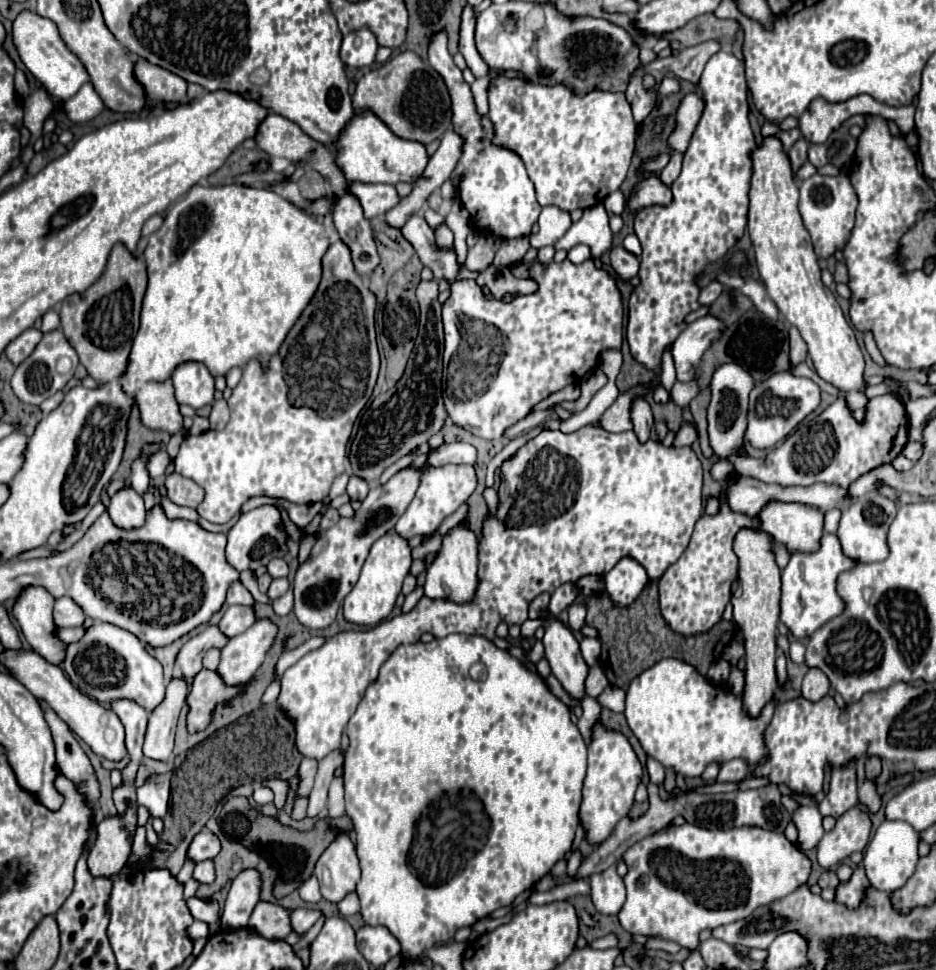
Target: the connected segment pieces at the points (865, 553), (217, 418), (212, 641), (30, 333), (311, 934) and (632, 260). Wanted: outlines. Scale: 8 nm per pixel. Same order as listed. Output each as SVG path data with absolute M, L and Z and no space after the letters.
M866 493L866 497L858 497L856 501L852 501L850 507L842 511L842 519L838 527L838 539L842 543L844 555L856 563L884 561L888 557L886 533L888 533L890 523L894 521L894 513L896 513L894 501L878 493Z
M224 399L214 401L212 413L210 413L210 417L208 417L208 419L210 419L210 429L222 429L222 427L226 425L228 417L230 417L230 413L228 413L226 401L224 401Z
M204 627L202 633L198 633L188 643L182 645L182 649L176 655L174 665L184 675L184 679L192 679L202 669L204 653L212 647L222 649L222 645L226 645L226 641L228 641L228 637L222 637L222 633L218 633L218 627Z
M26 329L20 337L16 337L8 347L6 347L6 357L14 363L14 365L20 365L34 349L36 345L40 343L42 339L42 333L38 329Z
M321 916L312 926L312 928L304 934L301 940L292 946L295 953L298 953L301 949L312 943L312 941L317 937L318 933L320 933L325 920L325 916Z
M612 247L610 265L616 271L616 275L620 279L624 279L624 281L630 281L632 277L636 277L638 269L640 269L640 261L622 247Z

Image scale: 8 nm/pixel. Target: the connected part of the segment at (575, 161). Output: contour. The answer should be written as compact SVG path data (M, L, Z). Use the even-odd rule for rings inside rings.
M496 77L494 81L498 81L498 89L488 95L488 117L494 125L492 143L514 151L524 161L528 177L536 187L538 203L542 207L554 205L562 211L588 209L602 203L608 193L616 191L622 185L630 167L636 139L636 121L632 117L632 109L624 93L594 89L586 95L576 95L570 87L562 83L550 87L506 77Z

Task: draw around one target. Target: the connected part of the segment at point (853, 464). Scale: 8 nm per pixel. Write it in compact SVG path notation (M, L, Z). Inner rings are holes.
M884 395L884 397L874 397L870 399L870 417L866 417L866 425L858 425L854 417L850 417L850 411L846 405L842 405L842 399L836 399L826 411L822 411L818 417L814 417L808 423L800 423L794 433L784 439L782 445L770 449L764 457L752 459L749 455L732 455L729 461L736 465L736 471L742 475L756 477L764 483L776 483L780 487L808 487L814 483L828 483L828 485L840 485L846 487L850 481L858 479L860 475L868 473L870 469L890 463L894 455L902 453L908 437L908 417L906 417L906 407L902 401L898 401L894 395Z

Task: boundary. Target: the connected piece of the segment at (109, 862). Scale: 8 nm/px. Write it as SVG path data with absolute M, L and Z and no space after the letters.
M128 805L122 815L112 815L102 819L96 825L96 839L88 851L88 869L94 877L112 877L116 875L130 857L132 851L132 837L136 833L136 807Z

